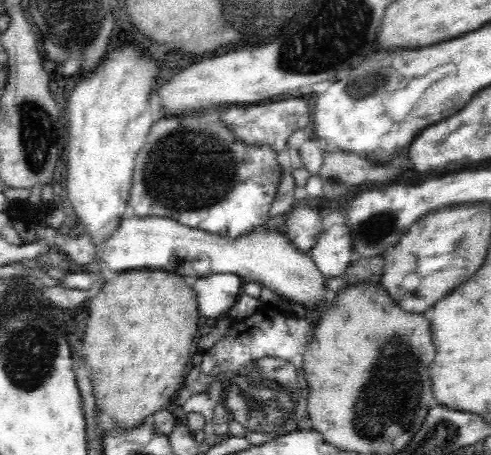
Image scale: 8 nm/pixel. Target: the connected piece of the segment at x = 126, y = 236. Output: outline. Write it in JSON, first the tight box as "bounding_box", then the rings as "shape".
{"bounding_box":[97,212,327,310],"shape":[[[128,212],[119,217],[116,229],[97,248],[97,261],[114,273],[136,268],[161,269],[176,272],[188,280],[197,276],[231,273],[240,276],[244,283],[260,282],[278,294],[279,298],[296,301],[310,310],[318,306],[321,300],[326,300],[327,279],[314,263],[314,258],[302,255],[284,233],[274,233],[265,227],[238,239],[224,239],[186,227],[170,218],[140,217]]]}

